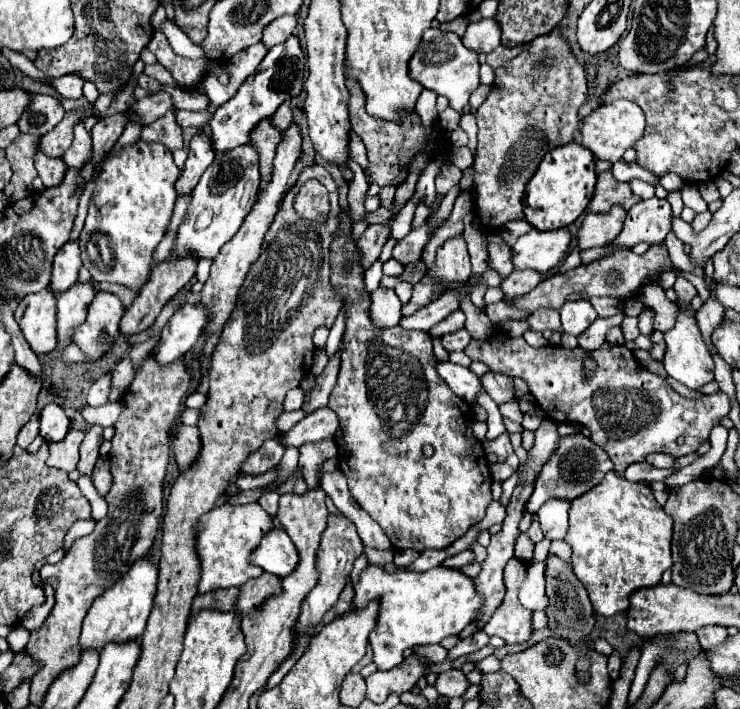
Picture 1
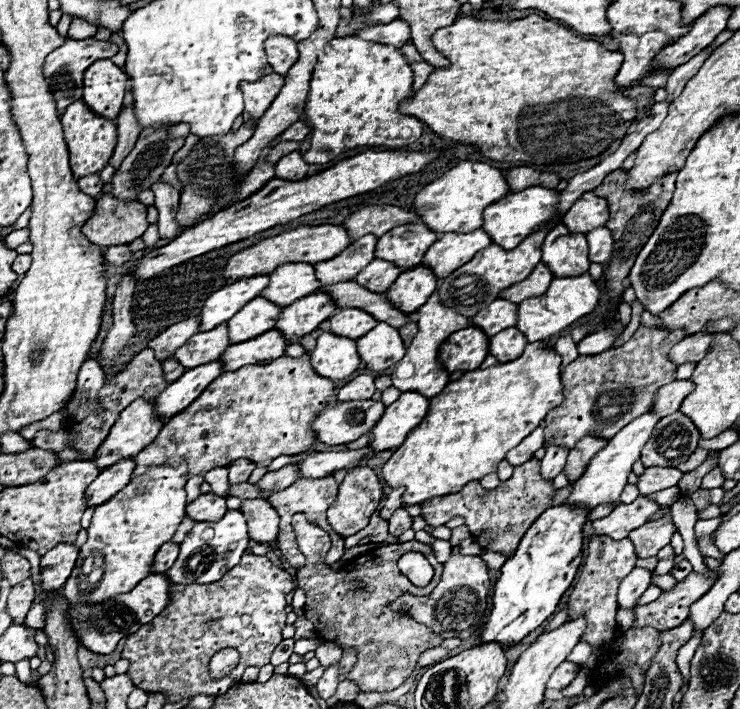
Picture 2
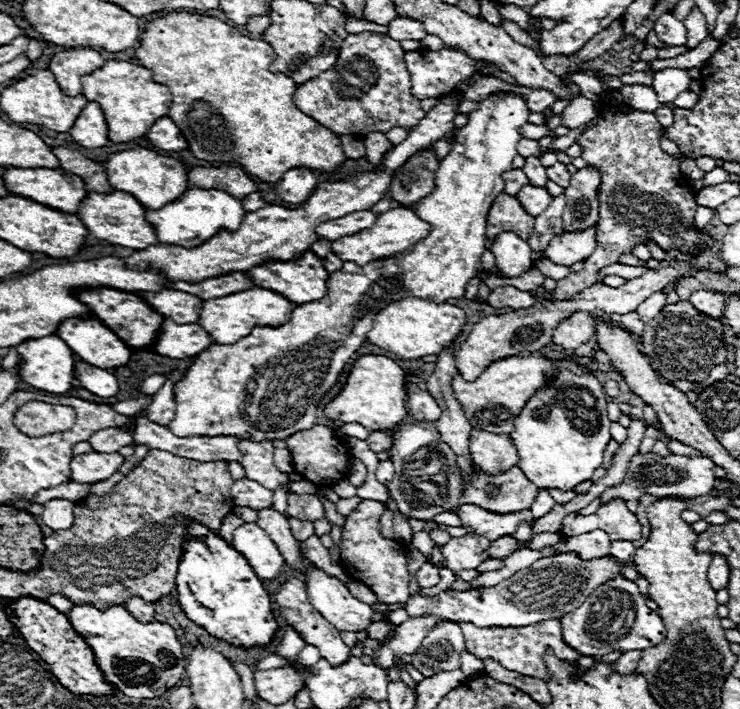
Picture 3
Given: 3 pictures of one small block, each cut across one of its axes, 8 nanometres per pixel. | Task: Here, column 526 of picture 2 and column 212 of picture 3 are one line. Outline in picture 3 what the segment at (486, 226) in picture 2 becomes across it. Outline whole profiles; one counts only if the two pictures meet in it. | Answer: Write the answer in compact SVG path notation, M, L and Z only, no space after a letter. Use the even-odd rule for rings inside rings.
M188 188L180 200L174 200L172 204L166 204L158 210L144 210L146 220L152 224L156 230L156 238L160 244L174 244L174 246L184 246L184 248L194 248L212 238L220 228L236 230L240 226L240 220L244 216L244 208L240 200L234 196L222 192L222 190L206 190L206 188Z

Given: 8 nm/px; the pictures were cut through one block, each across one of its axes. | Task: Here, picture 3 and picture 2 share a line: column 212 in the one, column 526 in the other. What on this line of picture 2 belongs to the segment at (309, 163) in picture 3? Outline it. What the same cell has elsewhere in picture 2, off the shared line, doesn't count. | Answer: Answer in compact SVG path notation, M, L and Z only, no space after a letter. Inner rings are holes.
M526 16L522 20L512 20L512 22L492 22L492 20L476 20L476 18L458 18L452 26L440 28L434 36L432 36L434 46L450 60L448 68L442 70L434 70L428 78L428 82L422 86L422 90L414 92L408 100L404 100L400 104L400 110L408 116L414 116L418 120L422 120L426 126L430 126L438 136L460 142L460 144L468 144L472 148L476 148L482 156L492 158L496 162L530 162L530 164L572 164L572 162L580 162L580 160L588 160L588 158L596 158L600 156L604 150L608 150L614 142L620 142L626 138L628 122L636 122L638 120L638 108L636 102L630 100L628 96L624 96L620 92L620 88L614 84L616 72L622 66L624 56L620 52L612 52L608 48L604 48L600 42L596 40L584 40L580 36L576 36L572 30L554 24L550 20L544 20L540 16Z

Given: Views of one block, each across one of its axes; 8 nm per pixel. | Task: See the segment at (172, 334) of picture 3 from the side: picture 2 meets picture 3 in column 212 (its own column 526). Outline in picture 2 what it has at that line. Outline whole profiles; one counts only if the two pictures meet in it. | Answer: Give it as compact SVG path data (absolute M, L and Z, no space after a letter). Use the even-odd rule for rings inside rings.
M512 328L512 330L504 330L504 334L496 334L496 338L490 338L488 350L498 362L510 362L522 354L526 344L528 344L528 340L524 338L524 334L520 334L520 330L516 330L516 328Z

